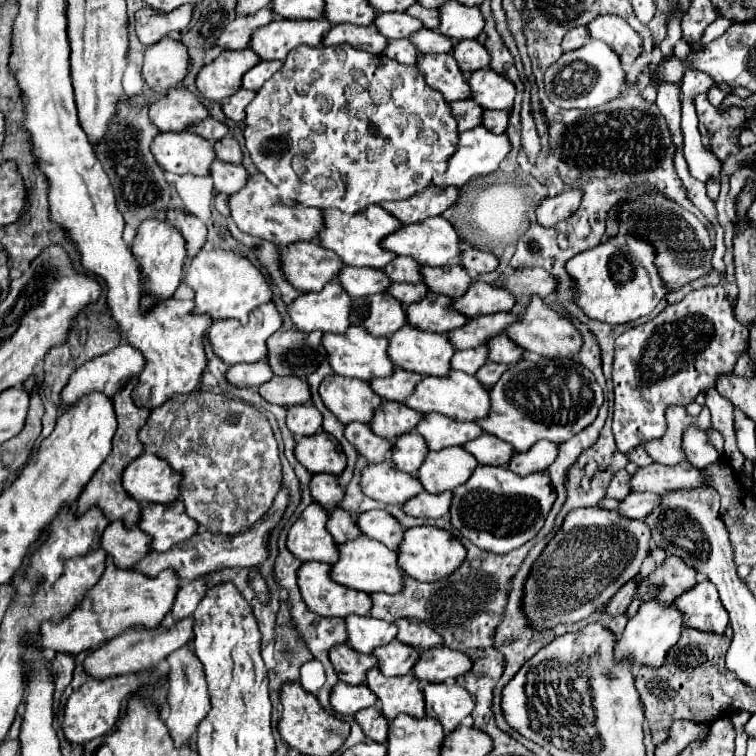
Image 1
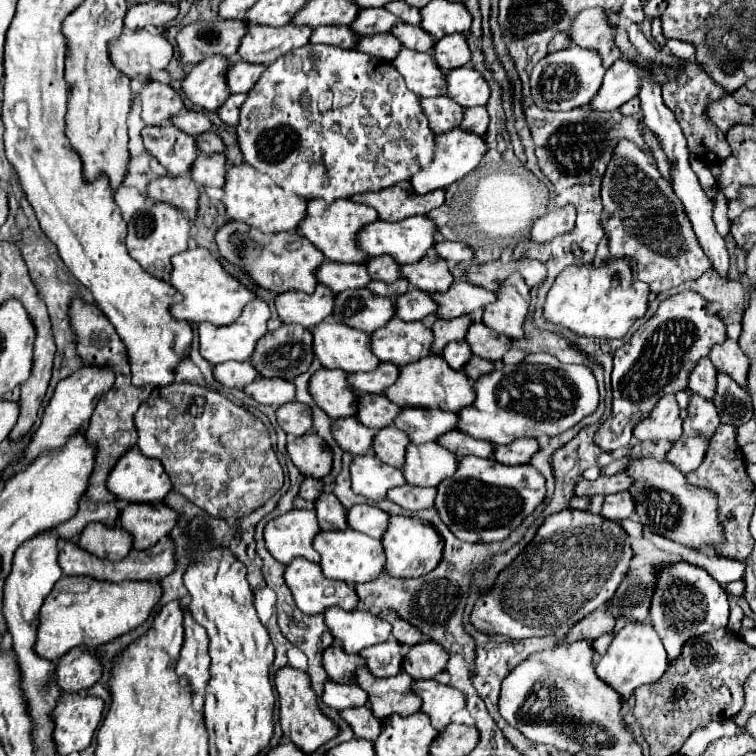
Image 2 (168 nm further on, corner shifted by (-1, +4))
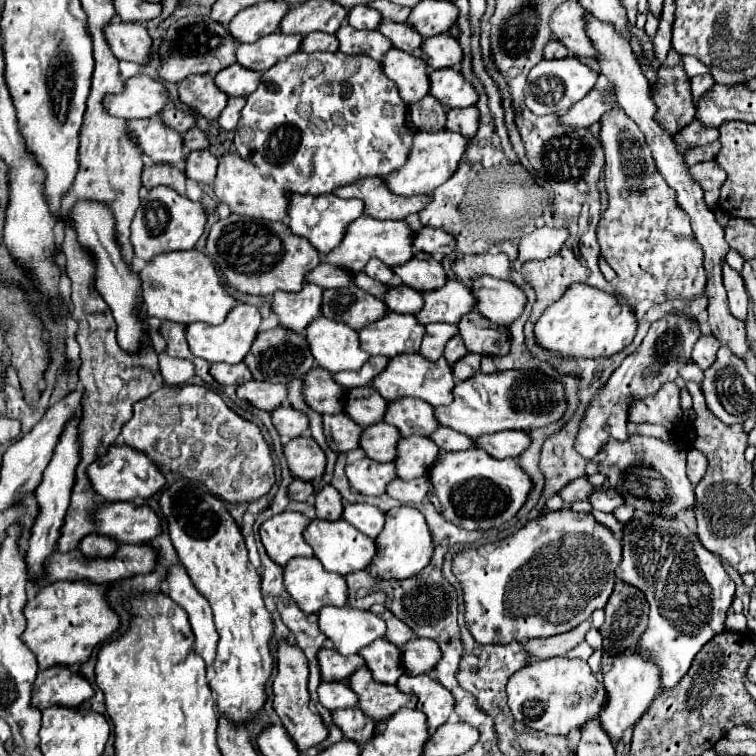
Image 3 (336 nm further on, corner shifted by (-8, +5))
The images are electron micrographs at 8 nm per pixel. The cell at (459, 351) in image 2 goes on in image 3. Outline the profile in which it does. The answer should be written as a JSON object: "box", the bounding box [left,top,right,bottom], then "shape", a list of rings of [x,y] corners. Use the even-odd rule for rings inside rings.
{"box":[443,336,467,364],"shape":[[[455,336],[455,338],[451,338],[451,340],[447,342],[443,356],[447,358],[447,362],[455,364],[455,362],[459,362],[465,354],[467,354],[467,348],[463,346],[463,340],[461,340],[459,336]]]}

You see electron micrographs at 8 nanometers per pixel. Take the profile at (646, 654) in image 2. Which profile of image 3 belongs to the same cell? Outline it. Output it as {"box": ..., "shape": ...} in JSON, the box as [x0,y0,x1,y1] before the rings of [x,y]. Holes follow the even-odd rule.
{"box":[601,646,661,740],"shape":[[[633,646],[631,650],[625,650],[625,652],[619,652],[613,656],[611,670],[603,674],[603,684],[605,684],[609,698],[601,712],[601,724],[611,738],[619,740],[623,730],[627,726],[635,724],[643,716],[643,712],[649,708],[649,704],[661,690],[659,666],[655,666],[655,662],[651,662],[647,656],[639,654],[639,646]]]}

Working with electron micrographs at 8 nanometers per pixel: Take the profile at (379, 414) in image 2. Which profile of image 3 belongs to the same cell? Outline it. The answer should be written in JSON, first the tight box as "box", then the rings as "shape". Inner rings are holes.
{"box":[345,386,389,428],"shape":[[[361,386],[347,390],[345,400],[345,414],[351,416],[359,426],[367,428],[383,420],[383,414],[387,412],[389,402],[373,388],[373,386]]]}

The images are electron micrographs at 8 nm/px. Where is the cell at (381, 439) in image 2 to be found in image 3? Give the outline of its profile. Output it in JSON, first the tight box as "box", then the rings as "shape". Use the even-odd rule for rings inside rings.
{"box":[361,422,401,462],"shape":[[[379,422],[363,430],[361,436],[361,448],[365,454],[377,462],[393,462],[395,458],[395,446],[399,442],[401,434],[395,430],[395,426]]]}

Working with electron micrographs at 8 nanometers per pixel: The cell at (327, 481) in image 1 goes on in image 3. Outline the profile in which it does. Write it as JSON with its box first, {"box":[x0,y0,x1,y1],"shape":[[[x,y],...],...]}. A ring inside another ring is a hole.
{"box":[289,478,313,500],"shape":[[[295,478],[289,486],[289,498],[291,500],[309,500],[313,496],[313,484],[311,482],[303,482],[299,478]]]}

